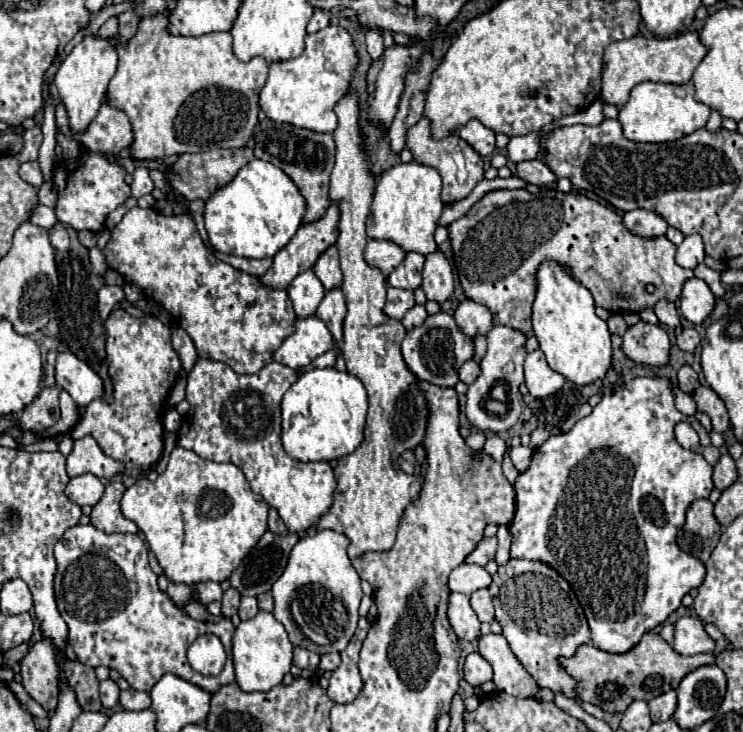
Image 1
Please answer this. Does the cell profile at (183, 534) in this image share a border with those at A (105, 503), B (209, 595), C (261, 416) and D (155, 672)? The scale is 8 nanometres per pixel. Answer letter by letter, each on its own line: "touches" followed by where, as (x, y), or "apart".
A: touches (124, 515)
B: touches (208, 580)
C: touches (234, 465)
D: touches (144, 541)

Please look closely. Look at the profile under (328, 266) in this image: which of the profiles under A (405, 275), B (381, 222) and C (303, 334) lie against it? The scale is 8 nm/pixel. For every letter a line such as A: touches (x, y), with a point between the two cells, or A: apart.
A: apart
B: apart
C: apart

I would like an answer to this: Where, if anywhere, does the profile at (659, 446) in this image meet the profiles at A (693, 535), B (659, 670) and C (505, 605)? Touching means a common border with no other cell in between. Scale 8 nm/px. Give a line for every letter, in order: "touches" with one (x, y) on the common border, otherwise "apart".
A: touches (682, 528)
B: touches (622, 652)
C: touches (568, 583)

